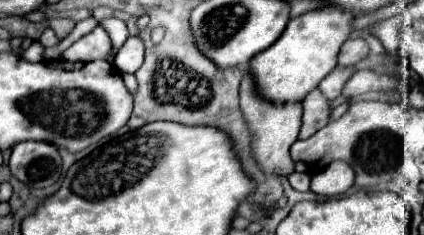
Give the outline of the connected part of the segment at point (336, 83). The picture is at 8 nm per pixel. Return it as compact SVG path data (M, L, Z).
M334 70L334 72L330 72L330 74L320 82L320 86L318 86L320 92L322 92L324 96L328 96L328 100L340 96L342 84L348 80L350 74L352 74L350 70Z

